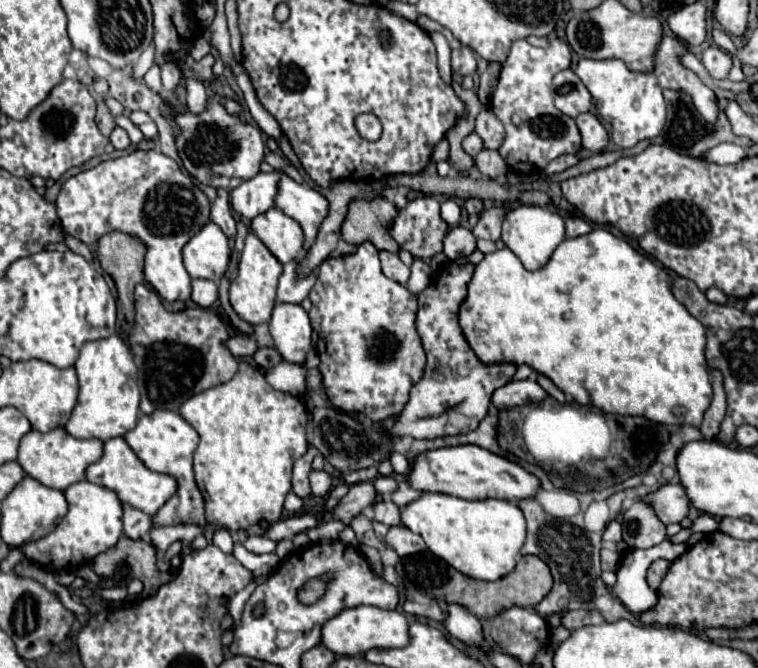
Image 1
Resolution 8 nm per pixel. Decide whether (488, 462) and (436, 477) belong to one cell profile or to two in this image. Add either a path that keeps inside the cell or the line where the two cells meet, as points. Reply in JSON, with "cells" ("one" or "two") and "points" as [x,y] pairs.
{"cells":"one","points":[[465,453]]}

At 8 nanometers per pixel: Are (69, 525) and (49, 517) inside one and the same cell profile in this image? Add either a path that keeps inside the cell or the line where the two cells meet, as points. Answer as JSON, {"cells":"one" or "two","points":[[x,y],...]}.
{"cells":"two","points":[[20,548],[20,546],[26,545],[28,542],[46,537],[50,531],[54,531],[57,528],[59,521],[68,513],[68,503],[64,491]]}

